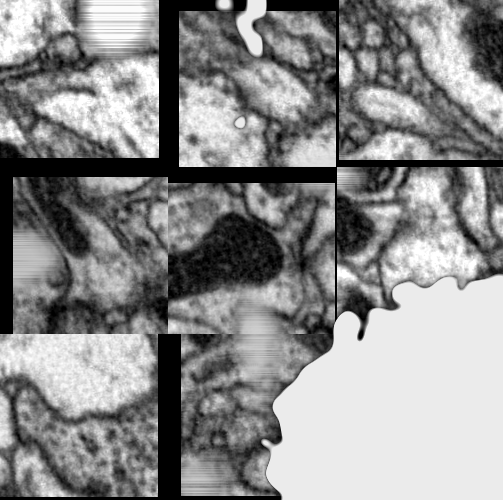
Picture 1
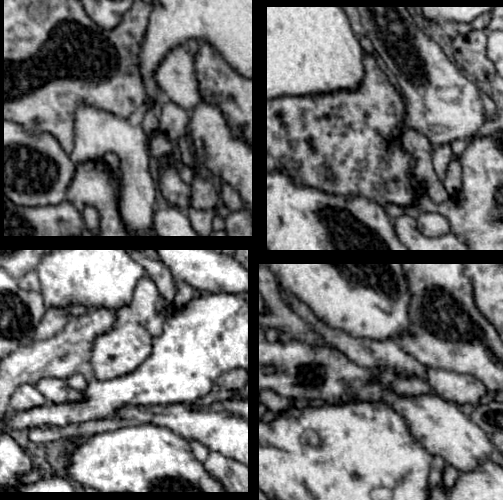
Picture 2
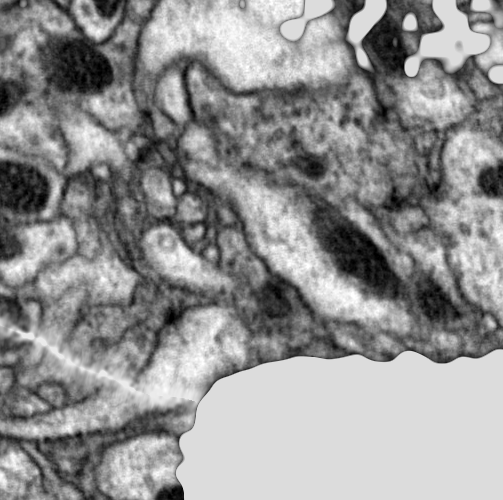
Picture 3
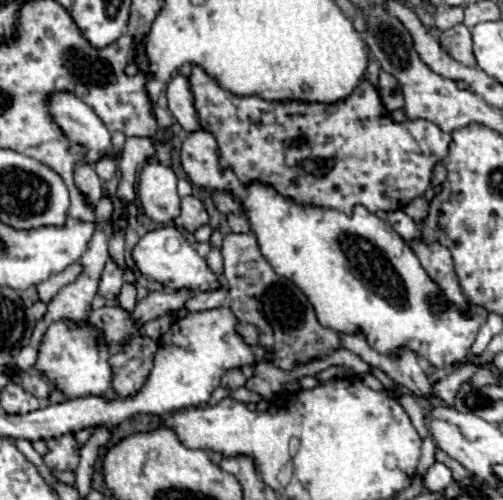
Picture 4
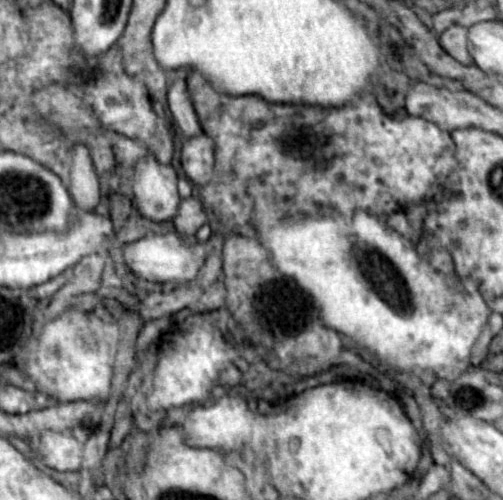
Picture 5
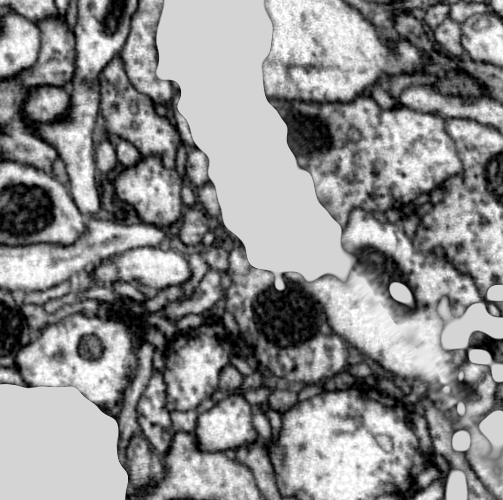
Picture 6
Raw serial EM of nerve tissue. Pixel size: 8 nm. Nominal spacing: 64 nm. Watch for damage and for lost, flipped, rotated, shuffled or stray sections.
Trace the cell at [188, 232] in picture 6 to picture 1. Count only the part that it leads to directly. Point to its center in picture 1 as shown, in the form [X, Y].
[375, 33]

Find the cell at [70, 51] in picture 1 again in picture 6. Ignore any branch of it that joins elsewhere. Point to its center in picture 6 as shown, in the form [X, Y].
[231, 379]

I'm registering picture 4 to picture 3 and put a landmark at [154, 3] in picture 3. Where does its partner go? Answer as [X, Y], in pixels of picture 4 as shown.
[159, 4]

